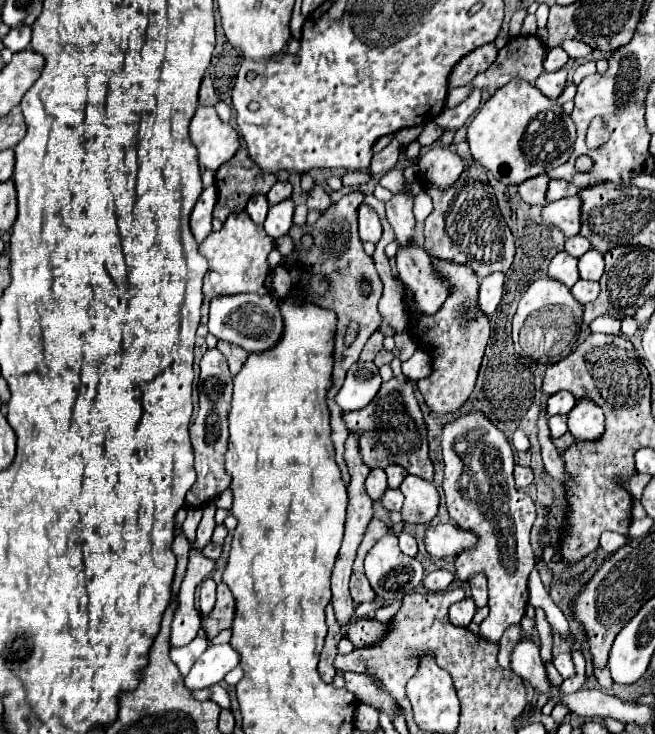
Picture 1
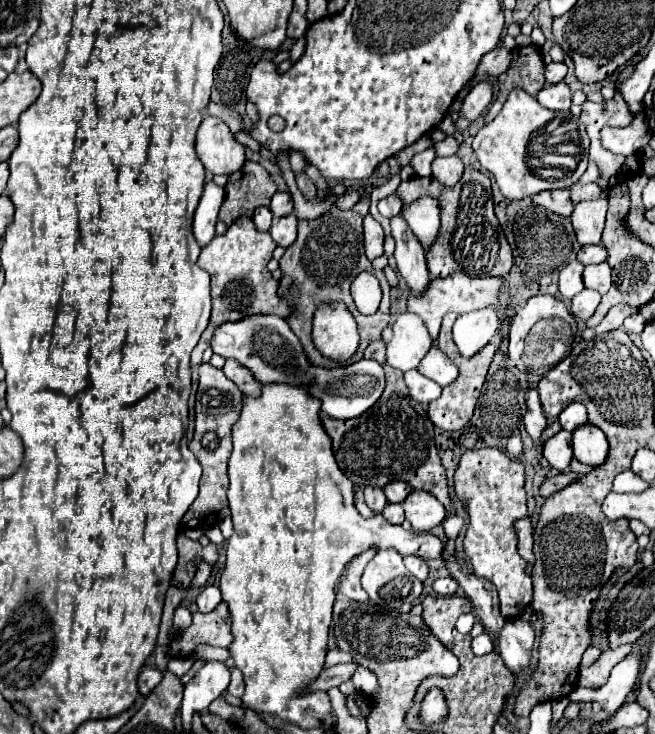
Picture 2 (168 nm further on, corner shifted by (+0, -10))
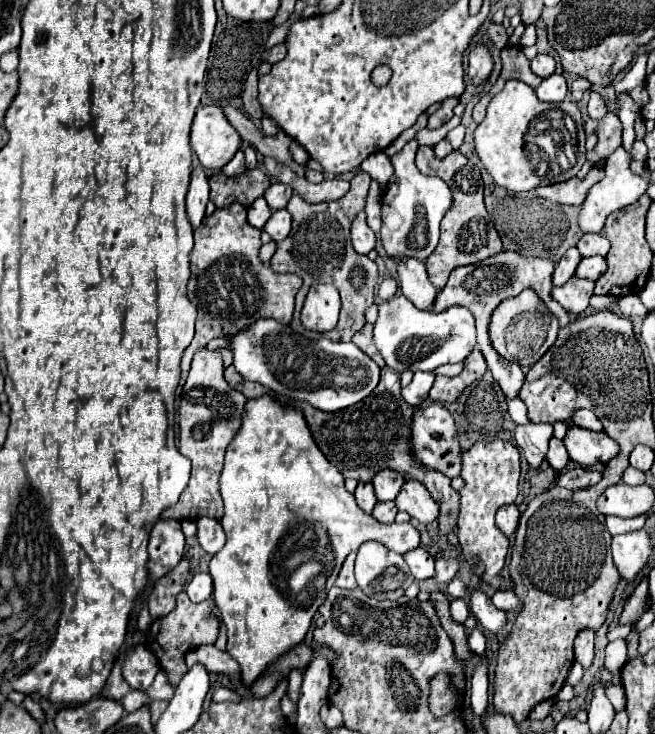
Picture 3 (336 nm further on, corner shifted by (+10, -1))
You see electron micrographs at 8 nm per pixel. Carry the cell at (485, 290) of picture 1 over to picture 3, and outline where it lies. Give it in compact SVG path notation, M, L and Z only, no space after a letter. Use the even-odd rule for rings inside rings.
M396 295L380 305L380 315L374 323L374 345L386 365L398 373L404 369L434 371L438 365L464 361L476 347L474 315L466 307L450 307L442 313L420 311L404 295Z

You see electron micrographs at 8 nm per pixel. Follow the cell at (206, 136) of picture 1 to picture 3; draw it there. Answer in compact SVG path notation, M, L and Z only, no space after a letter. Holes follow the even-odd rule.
M198 107L190 131L190 147L204 169L224 167L236 155L240 143L238 131L226 121L220 107Z

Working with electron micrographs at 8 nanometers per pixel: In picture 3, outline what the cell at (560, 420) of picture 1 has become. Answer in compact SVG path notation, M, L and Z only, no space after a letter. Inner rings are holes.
M552 437L550 439L550 447L548 447L548 453L546 453L546 461L550 463L550 467L554 471L562 471L568 463L568 453L566 453L566 447L560 439Z

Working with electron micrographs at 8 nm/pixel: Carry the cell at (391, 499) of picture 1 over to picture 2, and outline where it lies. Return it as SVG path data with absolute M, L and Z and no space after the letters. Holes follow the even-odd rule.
M386 504L382 516L392 524L402 524L404 522L404 508L402 508L402 504Z

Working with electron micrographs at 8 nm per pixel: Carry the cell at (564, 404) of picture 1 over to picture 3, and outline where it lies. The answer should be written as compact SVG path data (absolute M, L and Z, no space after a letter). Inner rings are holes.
M576 409L572 413L572 423L578 425L578 427L588 427L588 429L594 429L594 431L602 431L602 425L598 423L598 417L592 413L592 411L586 411L586 409Z

